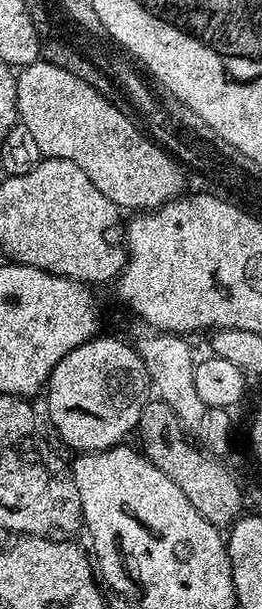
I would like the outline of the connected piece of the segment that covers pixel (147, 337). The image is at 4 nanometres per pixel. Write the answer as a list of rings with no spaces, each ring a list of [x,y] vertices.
[[[144,330],[144,333],[134,340],[134,347],[146,366],[149,381],[154,382],[155,395],[164,400],[170,410],[174,410],[185,429],[196,430],[203,422],[205,406],[194,386],[197,357],[192,356],[192,348],[184,340],[187,339],[183,335],[174,332]]]

